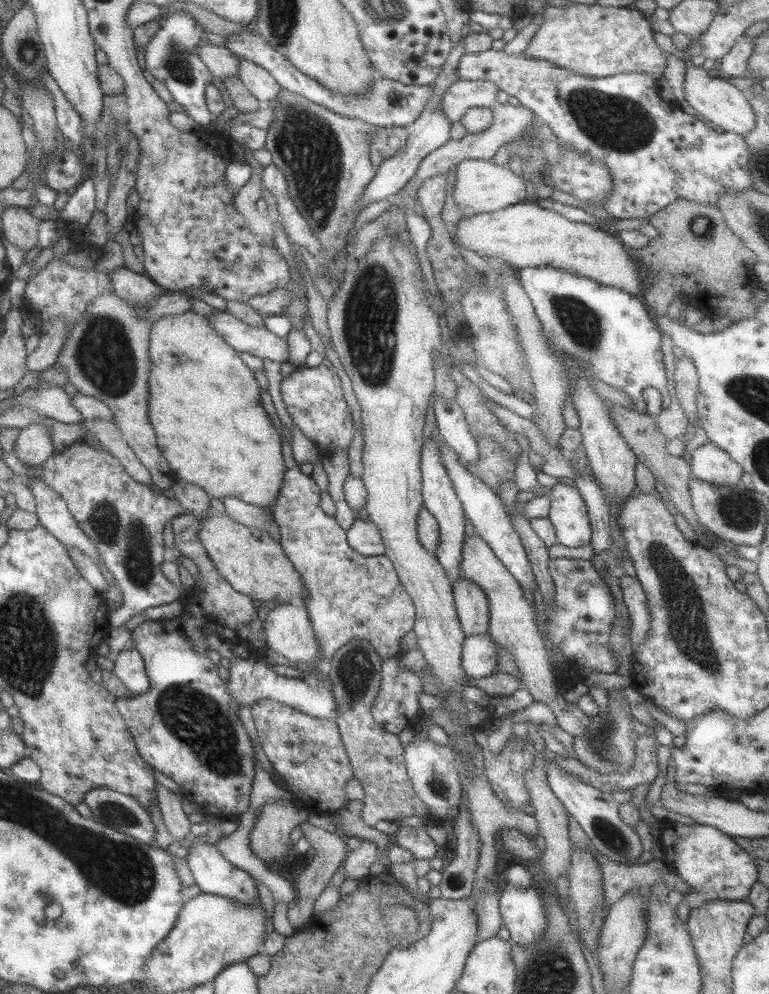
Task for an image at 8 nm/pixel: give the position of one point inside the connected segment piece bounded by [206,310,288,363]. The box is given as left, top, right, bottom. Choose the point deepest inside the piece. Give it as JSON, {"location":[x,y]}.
{"location":[257,340]}

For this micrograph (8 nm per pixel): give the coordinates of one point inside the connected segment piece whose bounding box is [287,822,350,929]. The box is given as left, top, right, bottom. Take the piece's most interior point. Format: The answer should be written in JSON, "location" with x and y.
{"location":[331,849]}

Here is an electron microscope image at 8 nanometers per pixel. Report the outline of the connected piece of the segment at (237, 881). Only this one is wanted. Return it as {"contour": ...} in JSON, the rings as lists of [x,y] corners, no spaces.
{"contour":[[[198,841],[189,848],[189,853],[185,859],[195,878],[195,883],[201,888],[201,892],[227,896],[247,905],[253,905],[260,901],[255,878],[245,870],[228,862],[218,850],[217,843]]]}

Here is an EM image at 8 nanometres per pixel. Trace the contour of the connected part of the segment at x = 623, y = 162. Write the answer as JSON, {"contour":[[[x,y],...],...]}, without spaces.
{"contour":[[[490,48],[484,52],[464,53],[457,64],[457,75],[458,78],[462,80],[491,80],[499,86],[500,90],[506,91],[509,96],[516,96],[522,103],[522,106],[529,108],[535,114],[535,117],[538,118],[539,122],[543,122],[546,126],[549,126],[555,136],[557,136],[557,140],[563,148],[571,148],[571,150],[578,154],[587,154],[594,160],[603,162],[610,171],[613,185],[611,186],[612,192],[610,192],[608,200],[602,204],[602,207],[604,207],[606,212],[612,215],[614,219],[648,219],[656,212],[662,211],[662,208],[676,203],[680,198],[684,198],[684,200],[692,201],[694,203],[716,206],[718,198],[720,198],[722,193],[726,193],[726,191],[734,191],[734,193],[736,193],[736,191],[746,191],[747,188],[753,186],[753,178],[749,169],[749,154],[751,152],[746,144],[745,138],[737,132],[718,130],[711,124],[708,124],[704,119],[700,118],[697,114],[684,114],[684,112],[680,110],[678,103],[670,103],[661,97],[658,89],[658,79],[650,73],[629,72],[618,73],[614,76],[594,78],[592,76],[578,74],[567,68],[560,68],[545,60],[530,58],[523,52],[519,54],[508,54],[503,50],[496,51],[495,49]]]}

